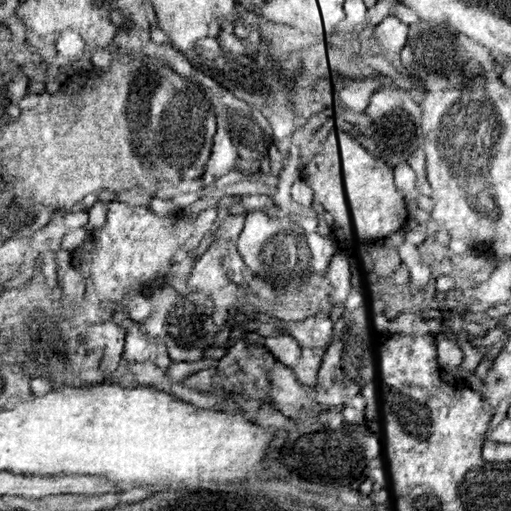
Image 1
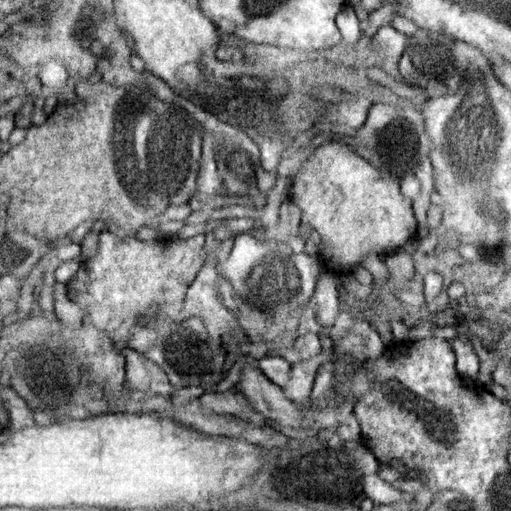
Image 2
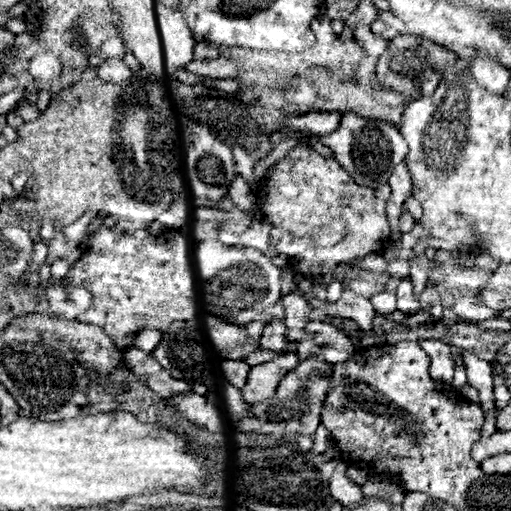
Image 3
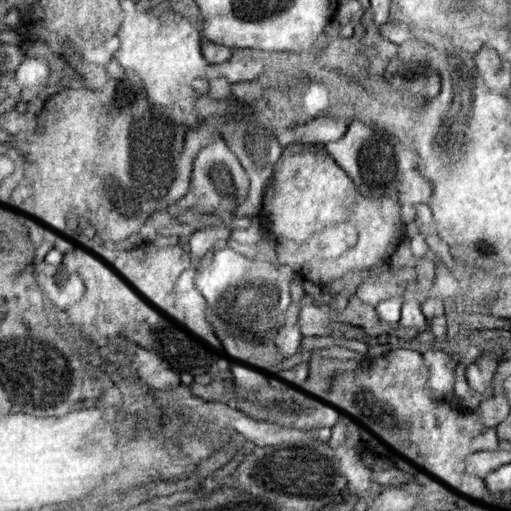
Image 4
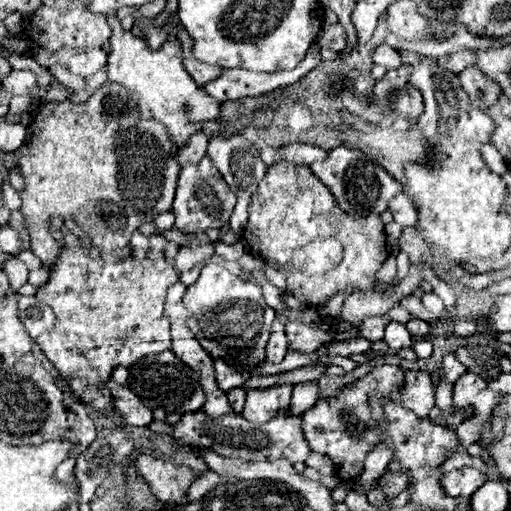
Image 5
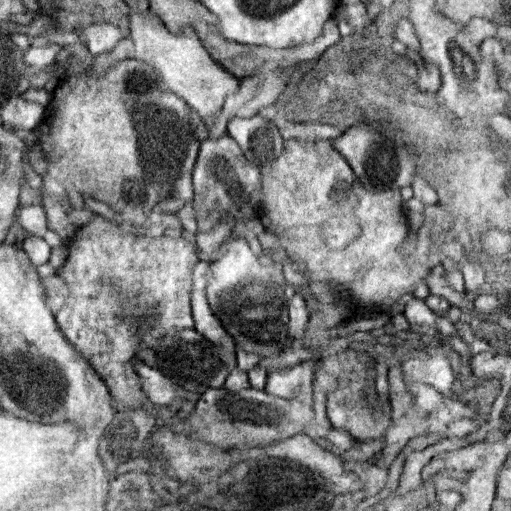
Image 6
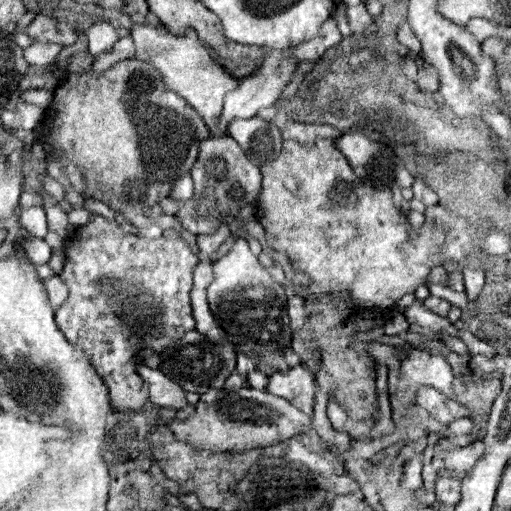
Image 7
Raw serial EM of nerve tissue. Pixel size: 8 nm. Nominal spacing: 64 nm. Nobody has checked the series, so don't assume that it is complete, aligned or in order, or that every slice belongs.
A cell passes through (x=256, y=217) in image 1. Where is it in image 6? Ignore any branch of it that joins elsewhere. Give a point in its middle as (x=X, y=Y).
(x=251, y=302)

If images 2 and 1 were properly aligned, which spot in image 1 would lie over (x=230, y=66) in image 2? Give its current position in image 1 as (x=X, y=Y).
(x=248, y=44)

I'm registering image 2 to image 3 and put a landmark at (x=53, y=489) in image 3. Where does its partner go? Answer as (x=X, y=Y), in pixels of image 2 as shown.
(x=65, y=492)

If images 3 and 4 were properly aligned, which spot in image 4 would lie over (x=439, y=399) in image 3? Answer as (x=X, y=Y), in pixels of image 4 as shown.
(x=441, y=409)

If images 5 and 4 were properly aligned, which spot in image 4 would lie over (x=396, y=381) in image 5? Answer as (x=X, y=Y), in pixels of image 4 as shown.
(x=411, y=366)

